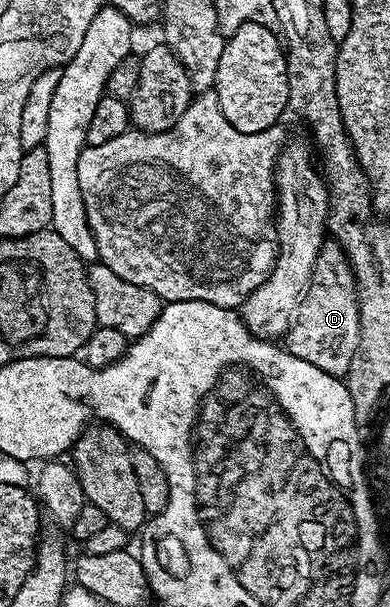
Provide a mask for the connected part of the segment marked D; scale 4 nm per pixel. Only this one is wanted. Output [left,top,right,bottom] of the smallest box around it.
[286,242,360,377]

